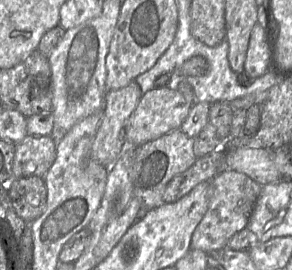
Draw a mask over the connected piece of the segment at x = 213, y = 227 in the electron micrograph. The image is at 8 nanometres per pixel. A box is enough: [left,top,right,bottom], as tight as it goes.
[191,169,261,252]

